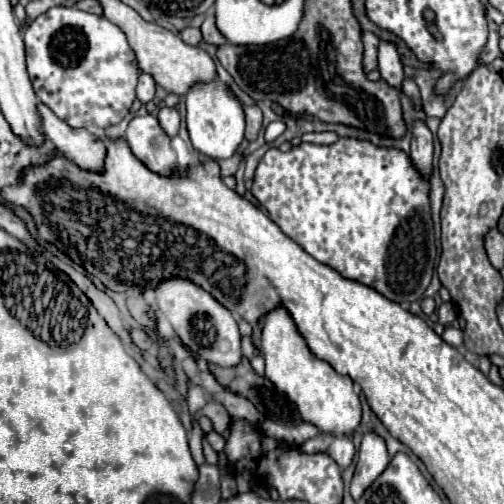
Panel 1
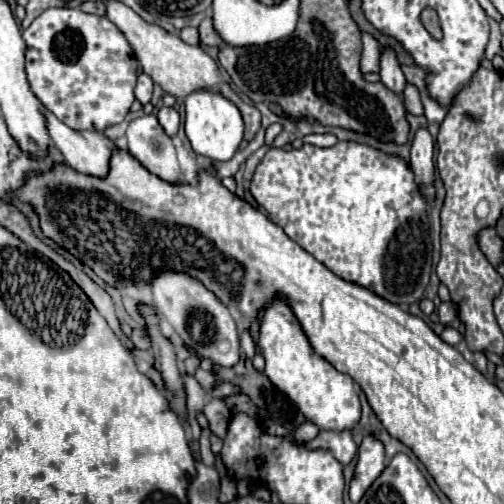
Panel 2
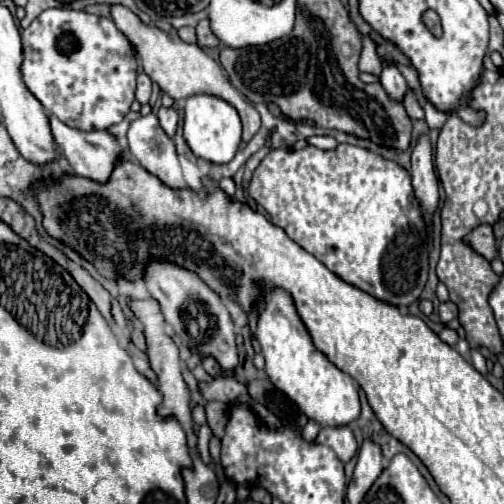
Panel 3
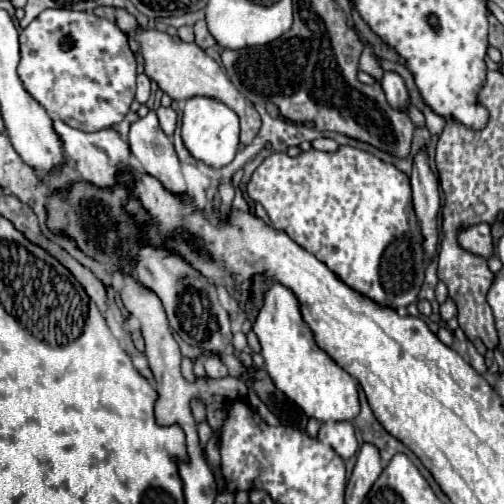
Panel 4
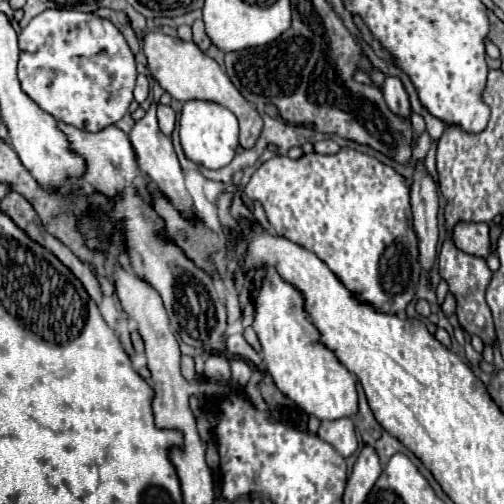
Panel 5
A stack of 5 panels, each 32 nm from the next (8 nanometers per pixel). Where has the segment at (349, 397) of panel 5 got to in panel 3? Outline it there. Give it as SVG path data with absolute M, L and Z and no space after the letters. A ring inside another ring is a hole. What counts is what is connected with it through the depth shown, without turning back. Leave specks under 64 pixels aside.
M276 288L268 294L264 310L258 318L256 338L266 360L266 374L270 382L292 402L296 402L306 418L318 422L320 426L336 428L336 424L350 426L360 416L360 400L354 380L340 372L332 362L328 362L324 354L314 348L288 292Z

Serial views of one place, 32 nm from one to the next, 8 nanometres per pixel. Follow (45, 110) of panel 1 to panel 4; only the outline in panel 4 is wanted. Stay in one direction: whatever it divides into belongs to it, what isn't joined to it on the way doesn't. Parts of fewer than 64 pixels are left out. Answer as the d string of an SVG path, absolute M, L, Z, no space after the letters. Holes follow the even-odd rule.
M54 118L54 128L56 128L56 134L60 136L60 142L64 144L64 152L68 156L68 160L74 162L78 176L86 182L92 182L100 188L112 186L116 182L114 174L118 170L124 170L130 164L130 148L120 138L120 134L114 132L112 128L98 130L98 132L82 132L82 130L70 128L68 124L64 124L58 118Z

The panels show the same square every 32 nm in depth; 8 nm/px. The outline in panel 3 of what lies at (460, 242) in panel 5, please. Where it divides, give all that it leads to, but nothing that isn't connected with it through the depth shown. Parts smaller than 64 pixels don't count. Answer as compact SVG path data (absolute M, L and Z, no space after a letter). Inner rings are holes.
M488 224L476 228L470 236L468 242L474 246L476 252L480 252L488 262L492 262L498 256L498 240Z

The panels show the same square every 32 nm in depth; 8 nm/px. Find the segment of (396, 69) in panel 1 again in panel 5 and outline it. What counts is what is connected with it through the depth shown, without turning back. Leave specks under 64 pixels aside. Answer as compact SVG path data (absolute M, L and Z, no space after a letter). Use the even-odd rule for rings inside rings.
M386 76L384 84L382 84L382 92L384 92L384 98L386 98L386 104L388 108L394 112L394 114L400 114L400 116L410 116L410 102L408 102L408 94L400 82L400 78L396 76Z

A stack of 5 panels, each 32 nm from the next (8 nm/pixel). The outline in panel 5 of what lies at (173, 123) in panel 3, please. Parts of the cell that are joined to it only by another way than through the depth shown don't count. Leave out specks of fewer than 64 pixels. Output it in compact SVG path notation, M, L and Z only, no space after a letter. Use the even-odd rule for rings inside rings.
M158 104L158 124L160 124L160 130L166 136L170 136L174 132L174 126L176 126L176 112L170 106Z

